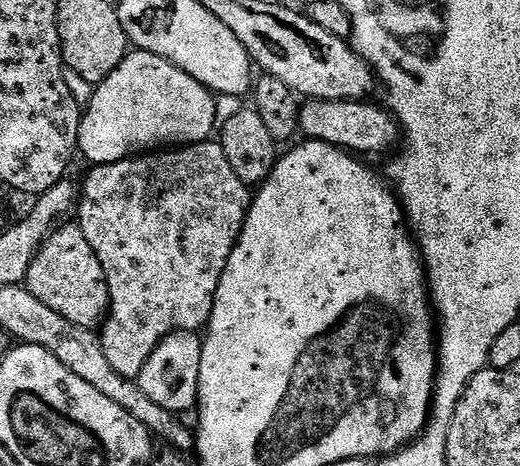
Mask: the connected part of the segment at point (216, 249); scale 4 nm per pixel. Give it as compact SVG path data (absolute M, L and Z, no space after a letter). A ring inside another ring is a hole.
M217 140L197 142L193 146L169 148L164 152L146 152L140 156L124 158L111 164L93 166L90 171L89 179L85 182L85 190L83 186L83 193L79 198L79 206L80 209L81 206L85 209L83 229L87 236L87 244L91 244L91 248L95 248L95 256L99 256L99 264L109 282L109 313L100 327L99 341L103 353L111 363L111 368L115 368L115 372L119 372L119 376L136 380L141 374L143 364L147 364L151 352L155 352L157 345L168 334L174 334L176 330L197 332L208 327L209 317L213 315L213 301L215 292L219 288L219 280L227 268L227 260L231 256L231 252L237 246L245 217L249 211L251 190L243 180L239 180L239 176L235 176L235 168L231 168L220 141Z

